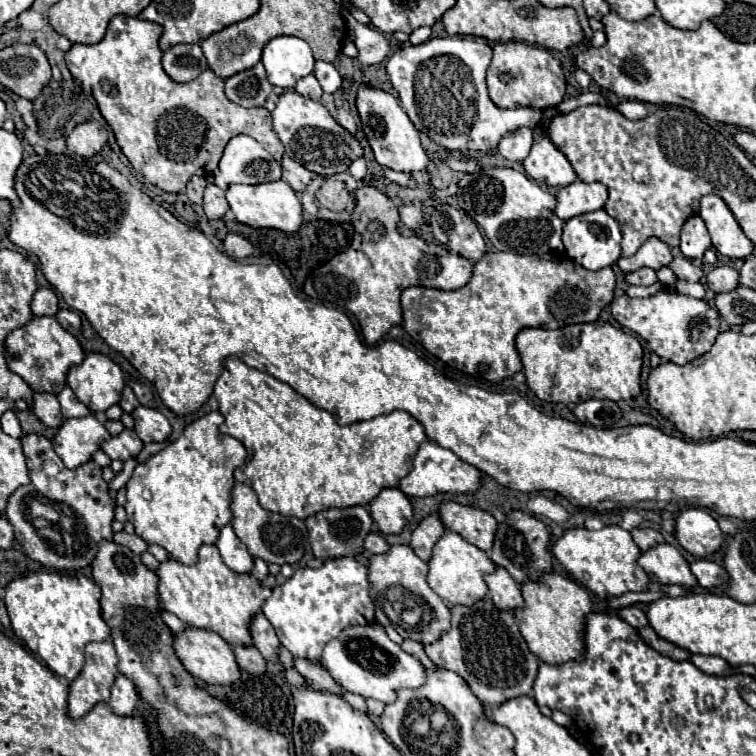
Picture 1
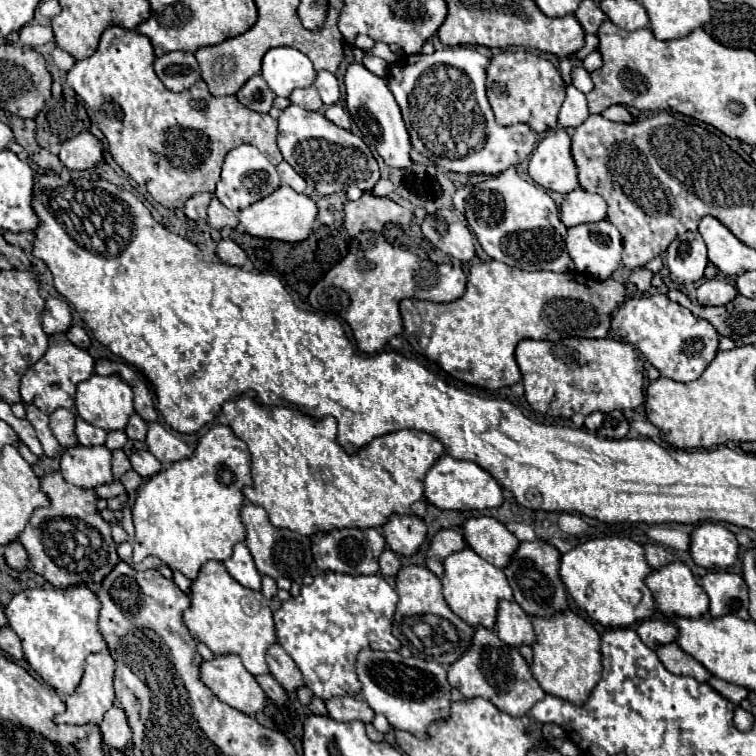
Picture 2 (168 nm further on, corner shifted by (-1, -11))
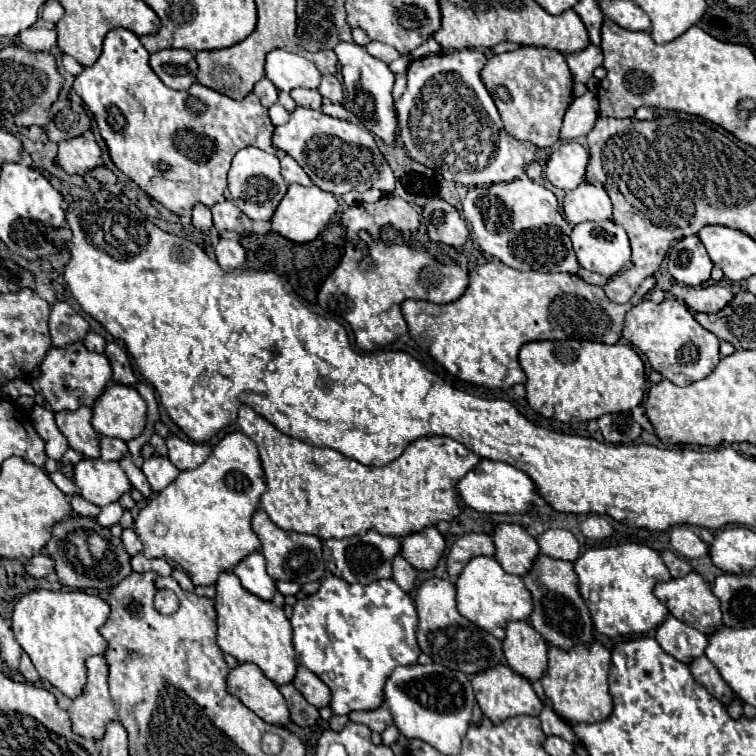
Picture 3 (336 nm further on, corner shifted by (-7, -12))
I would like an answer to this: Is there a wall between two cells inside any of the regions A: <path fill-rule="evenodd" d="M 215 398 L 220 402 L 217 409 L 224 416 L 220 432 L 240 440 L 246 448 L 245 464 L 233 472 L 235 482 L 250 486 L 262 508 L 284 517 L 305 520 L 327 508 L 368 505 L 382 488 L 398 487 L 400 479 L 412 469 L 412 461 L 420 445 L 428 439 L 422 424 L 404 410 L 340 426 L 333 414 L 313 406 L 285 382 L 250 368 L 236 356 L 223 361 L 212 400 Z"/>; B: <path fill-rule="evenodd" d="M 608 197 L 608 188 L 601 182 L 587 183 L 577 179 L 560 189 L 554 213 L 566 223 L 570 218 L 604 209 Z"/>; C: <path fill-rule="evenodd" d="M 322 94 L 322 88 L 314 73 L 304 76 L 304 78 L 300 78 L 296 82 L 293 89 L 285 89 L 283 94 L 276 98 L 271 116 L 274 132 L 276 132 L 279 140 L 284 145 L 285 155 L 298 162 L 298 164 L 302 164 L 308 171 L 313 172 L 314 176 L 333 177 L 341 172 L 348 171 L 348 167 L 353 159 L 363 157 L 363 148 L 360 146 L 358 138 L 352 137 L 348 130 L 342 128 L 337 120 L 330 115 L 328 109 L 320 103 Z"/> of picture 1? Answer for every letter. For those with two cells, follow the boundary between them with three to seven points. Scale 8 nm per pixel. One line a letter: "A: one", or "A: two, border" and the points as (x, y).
A: one
B: one
C: two, border (292, 89), (295, 89), (301, 95), (319, 101)

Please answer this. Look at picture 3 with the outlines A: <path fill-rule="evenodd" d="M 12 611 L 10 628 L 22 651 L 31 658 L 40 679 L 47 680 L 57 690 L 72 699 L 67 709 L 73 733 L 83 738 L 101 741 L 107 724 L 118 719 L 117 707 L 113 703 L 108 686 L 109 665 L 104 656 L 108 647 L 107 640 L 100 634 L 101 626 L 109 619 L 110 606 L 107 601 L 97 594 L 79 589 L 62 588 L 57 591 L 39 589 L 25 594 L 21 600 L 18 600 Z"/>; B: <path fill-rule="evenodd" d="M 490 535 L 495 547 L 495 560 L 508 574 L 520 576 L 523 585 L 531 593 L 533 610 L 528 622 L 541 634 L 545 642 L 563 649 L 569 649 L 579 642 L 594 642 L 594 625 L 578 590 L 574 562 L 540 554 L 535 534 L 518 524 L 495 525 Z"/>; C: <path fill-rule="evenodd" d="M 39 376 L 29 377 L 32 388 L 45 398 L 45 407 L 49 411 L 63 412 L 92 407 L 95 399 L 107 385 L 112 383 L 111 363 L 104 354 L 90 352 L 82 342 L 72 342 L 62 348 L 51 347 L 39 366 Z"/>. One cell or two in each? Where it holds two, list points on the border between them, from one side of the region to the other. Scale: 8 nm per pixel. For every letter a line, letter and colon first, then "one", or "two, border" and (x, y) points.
A: two, border (103, 655), (93, 654), (85, 661), (86, 681), (81, 693), (72, 699)
B: two, border (539, 552), (532, 561), (532, 565), (521, 577)
C: one

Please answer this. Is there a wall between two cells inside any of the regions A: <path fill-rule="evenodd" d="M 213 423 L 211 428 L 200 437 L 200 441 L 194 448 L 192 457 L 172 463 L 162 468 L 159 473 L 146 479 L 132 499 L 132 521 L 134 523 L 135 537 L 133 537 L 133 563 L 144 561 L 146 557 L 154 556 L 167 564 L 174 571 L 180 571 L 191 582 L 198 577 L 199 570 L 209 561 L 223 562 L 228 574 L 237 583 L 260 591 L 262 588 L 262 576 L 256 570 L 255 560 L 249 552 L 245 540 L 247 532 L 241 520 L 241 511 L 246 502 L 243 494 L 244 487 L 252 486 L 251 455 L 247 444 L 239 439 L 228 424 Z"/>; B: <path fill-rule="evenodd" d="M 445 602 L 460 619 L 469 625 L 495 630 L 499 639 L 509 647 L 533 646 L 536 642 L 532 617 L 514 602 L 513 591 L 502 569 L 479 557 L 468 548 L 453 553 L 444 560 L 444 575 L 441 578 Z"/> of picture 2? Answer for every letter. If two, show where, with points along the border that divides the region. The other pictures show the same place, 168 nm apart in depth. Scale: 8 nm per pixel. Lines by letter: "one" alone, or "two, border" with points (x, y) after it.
A: two, border (244, 542), (237, 542), (230, 556), (223, 562)
B: two, border (513, 602), (504, 599), (498, 605), (494, 629)

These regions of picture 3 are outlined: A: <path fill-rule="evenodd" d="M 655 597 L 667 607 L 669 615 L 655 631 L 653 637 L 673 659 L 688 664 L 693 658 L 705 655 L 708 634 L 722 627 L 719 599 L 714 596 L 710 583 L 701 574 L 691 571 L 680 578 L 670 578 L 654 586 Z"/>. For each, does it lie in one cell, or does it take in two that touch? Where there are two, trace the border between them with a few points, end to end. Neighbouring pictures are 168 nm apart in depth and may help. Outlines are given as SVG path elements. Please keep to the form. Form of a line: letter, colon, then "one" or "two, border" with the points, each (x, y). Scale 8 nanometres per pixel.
A: two, border (669, 614), (671, 613), (707, 635)

